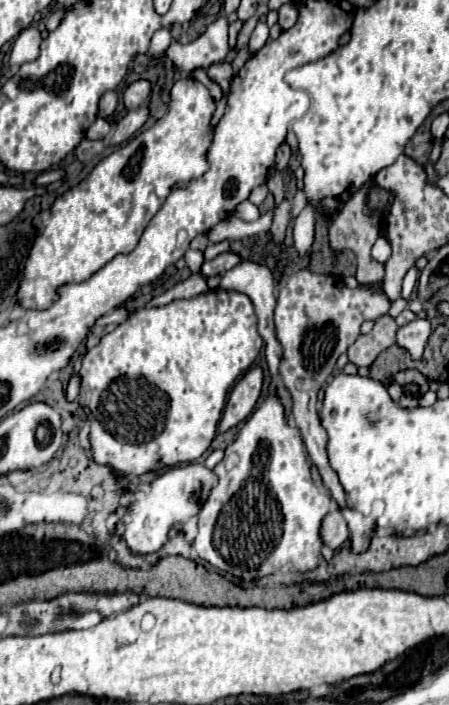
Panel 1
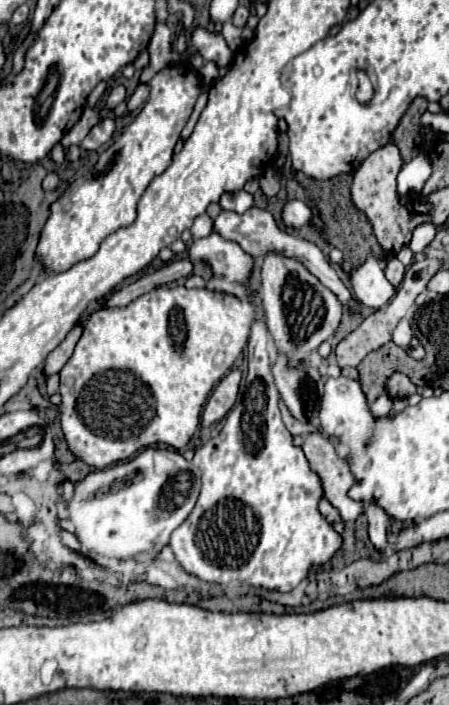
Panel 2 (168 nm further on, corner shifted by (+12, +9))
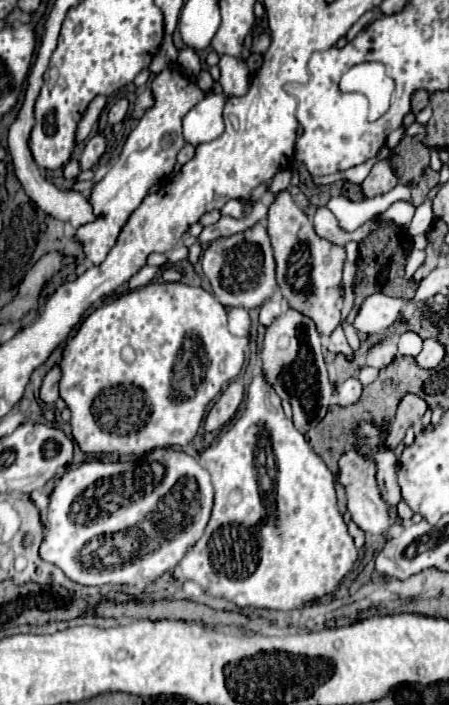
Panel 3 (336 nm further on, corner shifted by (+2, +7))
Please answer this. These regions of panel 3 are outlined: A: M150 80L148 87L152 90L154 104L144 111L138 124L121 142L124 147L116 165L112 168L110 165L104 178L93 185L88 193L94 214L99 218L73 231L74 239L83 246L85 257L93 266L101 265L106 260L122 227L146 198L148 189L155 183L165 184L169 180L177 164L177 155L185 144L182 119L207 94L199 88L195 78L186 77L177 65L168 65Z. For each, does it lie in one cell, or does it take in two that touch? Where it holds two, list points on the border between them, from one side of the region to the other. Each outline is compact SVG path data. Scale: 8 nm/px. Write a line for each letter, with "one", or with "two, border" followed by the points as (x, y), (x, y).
A: one

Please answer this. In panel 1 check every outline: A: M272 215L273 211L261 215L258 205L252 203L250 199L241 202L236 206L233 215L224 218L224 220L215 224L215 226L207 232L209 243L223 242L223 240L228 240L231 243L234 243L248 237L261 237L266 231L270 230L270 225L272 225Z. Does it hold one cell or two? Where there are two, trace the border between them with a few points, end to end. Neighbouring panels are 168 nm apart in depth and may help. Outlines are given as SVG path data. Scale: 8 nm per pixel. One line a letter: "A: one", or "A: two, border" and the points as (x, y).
A: two, border (233, 215), (235, 214), (245, 221), (252, 221), (261, 215)

